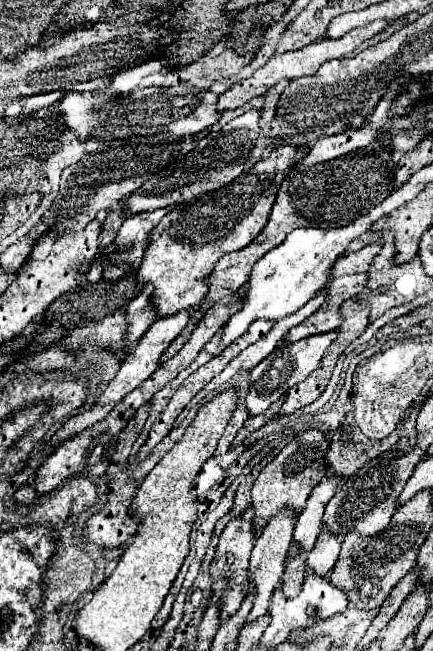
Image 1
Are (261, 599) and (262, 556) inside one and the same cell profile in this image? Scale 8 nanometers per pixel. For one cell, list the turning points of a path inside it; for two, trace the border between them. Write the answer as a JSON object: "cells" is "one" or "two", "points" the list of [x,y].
{"cells":"one","points":[[265,578]]}

